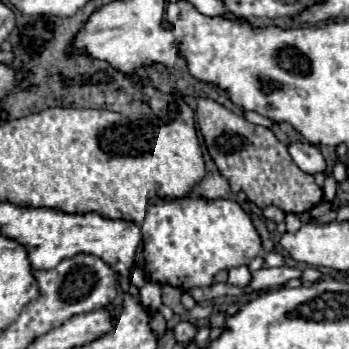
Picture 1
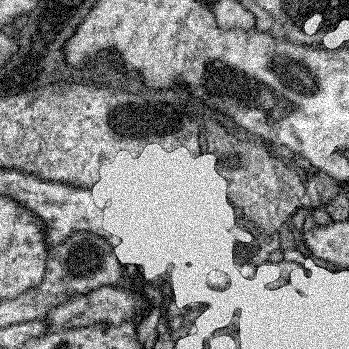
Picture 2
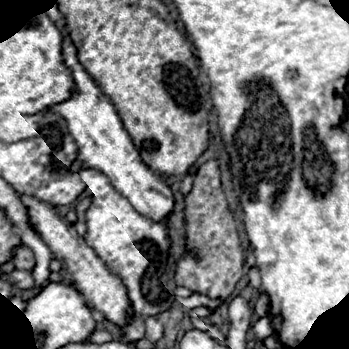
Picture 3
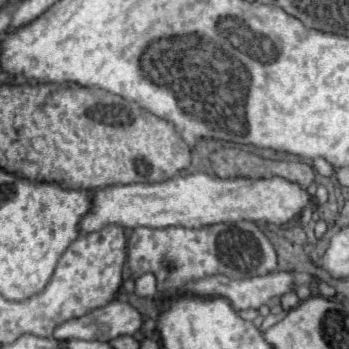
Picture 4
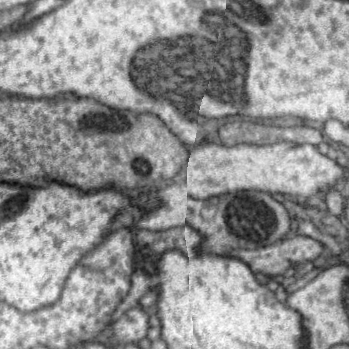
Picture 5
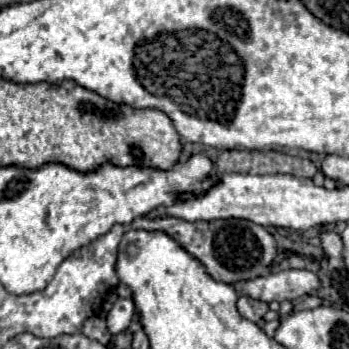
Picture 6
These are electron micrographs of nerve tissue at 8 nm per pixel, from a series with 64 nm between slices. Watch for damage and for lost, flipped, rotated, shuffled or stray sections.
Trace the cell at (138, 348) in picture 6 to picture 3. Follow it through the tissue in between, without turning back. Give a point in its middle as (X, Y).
(24, 280)

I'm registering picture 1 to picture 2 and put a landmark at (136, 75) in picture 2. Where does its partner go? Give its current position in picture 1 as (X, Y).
(118, 93)

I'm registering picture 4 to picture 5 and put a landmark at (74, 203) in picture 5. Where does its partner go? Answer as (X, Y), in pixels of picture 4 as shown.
(69, 192)

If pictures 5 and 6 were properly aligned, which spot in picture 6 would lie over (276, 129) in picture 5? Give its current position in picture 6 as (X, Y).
(270, 161)

